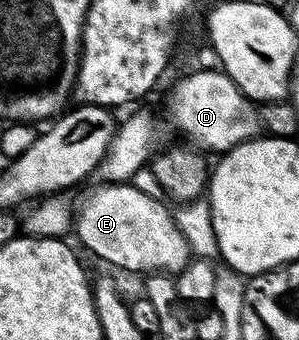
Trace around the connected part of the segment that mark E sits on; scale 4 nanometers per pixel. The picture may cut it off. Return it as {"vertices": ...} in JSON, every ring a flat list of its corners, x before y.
{"vertices":[[104,184,100,189,88,195,76,212,74,232,78,234,81,244,96,257,106,263,128,272,159,272,162,274,179,275,180,271,191,263,192,255,189,243,186,242,172,212,157,197,146,195,134,184]]}

